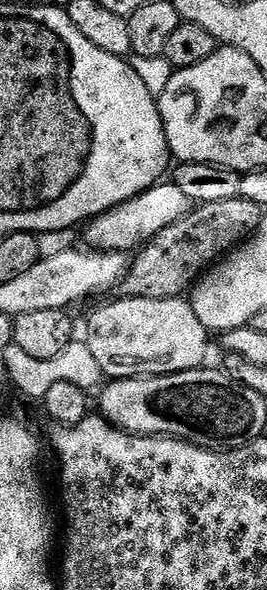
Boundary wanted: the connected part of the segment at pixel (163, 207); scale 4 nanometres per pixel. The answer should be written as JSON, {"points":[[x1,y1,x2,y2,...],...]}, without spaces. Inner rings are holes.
{"points":[[174,183,154,185,147,192,138,193,136,197,114,205,112,209,106,209,104,213,86,222,86,244,92,249,101,249,104,253,130,254,146,245,147,242,155,240,157,234,165,231,165,227,186,217,192,208,193,203,189,195,185,195,181,187,177,187]]}

